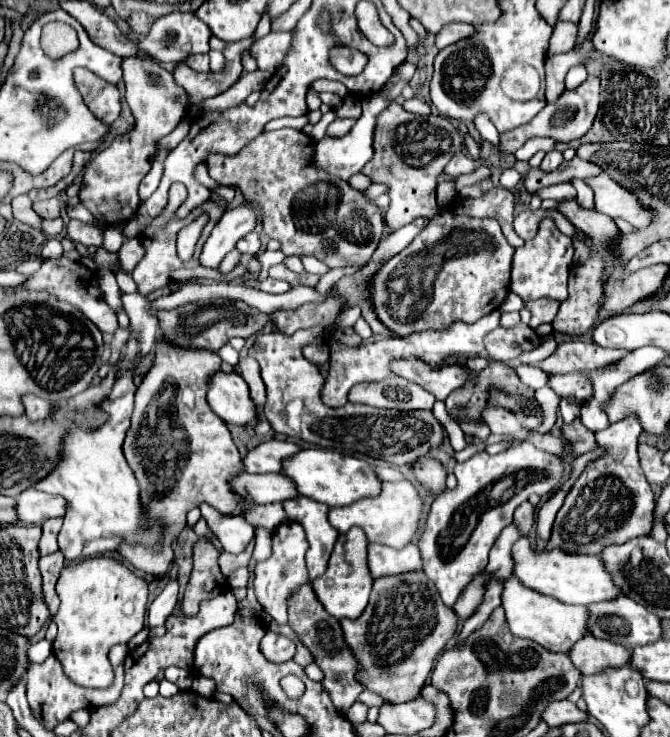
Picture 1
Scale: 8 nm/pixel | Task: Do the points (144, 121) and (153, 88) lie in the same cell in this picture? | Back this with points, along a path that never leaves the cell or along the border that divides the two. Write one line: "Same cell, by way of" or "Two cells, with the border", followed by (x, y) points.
Same cell, by way of (153, 105)

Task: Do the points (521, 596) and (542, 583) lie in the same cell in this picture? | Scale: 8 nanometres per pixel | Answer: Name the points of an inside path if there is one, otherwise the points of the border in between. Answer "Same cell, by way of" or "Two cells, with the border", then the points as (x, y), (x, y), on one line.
Two cells, with the border (512, 576), (516, 577), (519, 580), (519, 583), (521, 583), (521, 585), (528, 587), (530, 590), (558, 599), (561, 603), (586, 606)

